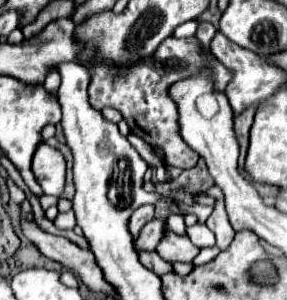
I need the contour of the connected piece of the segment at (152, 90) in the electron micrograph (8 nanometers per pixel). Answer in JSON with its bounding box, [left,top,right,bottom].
[89,39,199,169]

